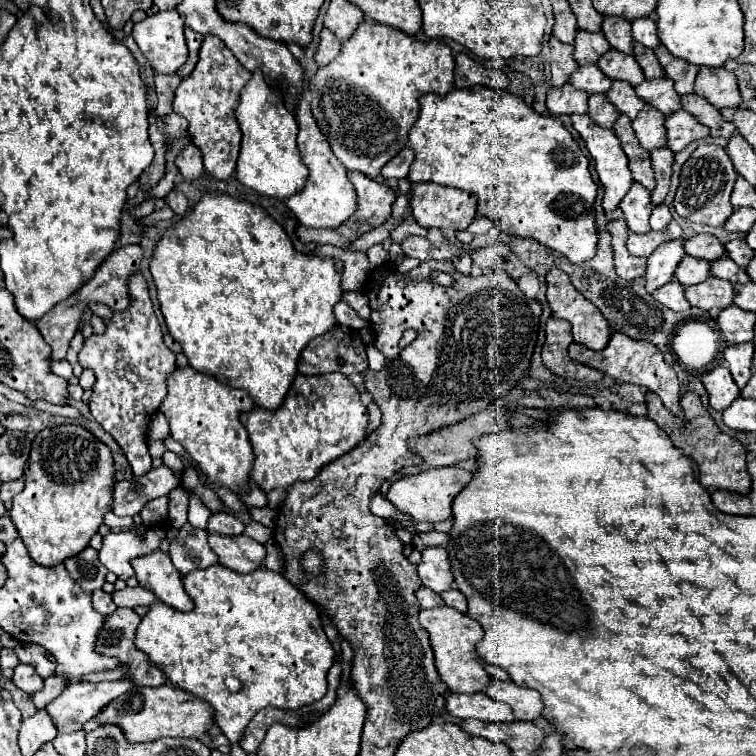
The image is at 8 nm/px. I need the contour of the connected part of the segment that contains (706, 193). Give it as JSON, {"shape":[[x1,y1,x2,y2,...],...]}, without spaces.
{"shape":[[701,144,681,168,681,184,679,184,675,200,673,200,677,214,681,218,697,222,697,224,723,226,725,220,733,212,729,196,731,196,735,178,737,178,737,172,731,164,731,158,725,152,725,148,721,148,717,144]]}

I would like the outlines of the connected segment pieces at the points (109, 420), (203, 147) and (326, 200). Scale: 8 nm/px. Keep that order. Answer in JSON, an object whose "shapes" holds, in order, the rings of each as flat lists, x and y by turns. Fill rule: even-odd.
{"shapes":[[[139,272,129,278,129,294,133,300,131,308,115,312,113,320,105,320,105,334,93,334,85,340,85,346,79,352,79,362,83,368,91,368,97,376,89,400,93,418,117,440,133,468,133,474,141,476,151,468,147,426,167,396,165,380,169,372,175,370,175,354,163,344,163,332,155,318,145,278]],[[205,36,195,70,185,80,181,80,175,90,173,112,187,118,187,132,193,144,197,144,203,154,205,170,217,180,229,180,237,166,237,156,241,150,241,130,235,118,235,108,239,104,239,92,249,82,249,78,251,72,239,64,229,48,225,48,225,42,221,38]],[[301,96,297,106,297,124,299,124,297,146,299,146,303,164,309,168,309,180,307,180,307,186,297,196,291,196,289,200,285,200,285,204,303,226,339,228,357,210,357,192,347,178,347,168,333,156,333,150,329,148,325,136,319,132,305,96]]]}

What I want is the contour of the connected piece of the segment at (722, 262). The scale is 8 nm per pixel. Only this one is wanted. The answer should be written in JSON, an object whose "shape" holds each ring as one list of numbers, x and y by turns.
{"shape":[[723,256,715,262,711,262,711,274,717,276,717,278,723,278,723,280,729,280,729,282,739,282,739,284,747,284,751,278,749,274,737,266,733,260,729,260,729,256]]}

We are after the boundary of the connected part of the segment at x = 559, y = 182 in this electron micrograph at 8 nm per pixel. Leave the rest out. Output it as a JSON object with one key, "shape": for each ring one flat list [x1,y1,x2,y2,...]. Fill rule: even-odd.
{"shape":[[487,86,451,90,447,96,425,94,419,98,419,104,419,120,411,128,407,142,407,146,415,150,415,162,409,172,411,182,435,182,473,192,477,196,479,214,495,218,493,222,505,234,533,238,565,254,573,264,583,264,595,256,597,228,593,204,597,184,591,178,587,156,557,118,539,116,519,96]]}

